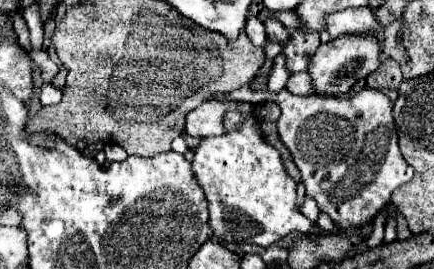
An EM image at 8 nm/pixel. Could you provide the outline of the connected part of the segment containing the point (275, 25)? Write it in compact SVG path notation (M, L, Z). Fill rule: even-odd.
M267 19L267 21L265 21L265 29L267 29L269 41L277 41L277 43L283 43L283 45L289 41L287 29L285 29L277 19Z

